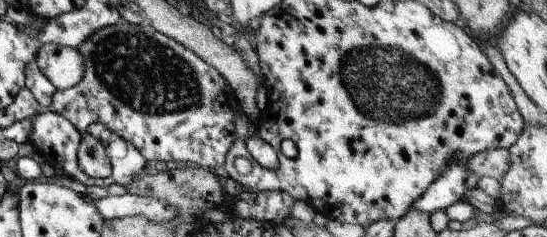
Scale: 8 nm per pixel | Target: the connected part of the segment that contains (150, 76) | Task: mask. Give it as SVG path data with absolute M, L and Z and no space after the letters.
M124 21L95 31L90 37L82 41L76 49L81 53L84 60L83 76L80 83L65 90L55 91L46 111L60 114L80 132L94 122L105 125L112 133L119 135L124 141L129 141L138 150L138 153L144 157L145 161L164 161L164 163L166 161L184 161L184 163L195 164L205 170L207 167L211 167L212 171L214 167L223 165L226 152L235 140L233 121L234 111L236 111L237 106L235 105L231 110L228 108L228 97L223 94L224 89L228 86L227 81L216 69L202 61L193 51L156 31L152 26L142 27L139 24L131 24Z

